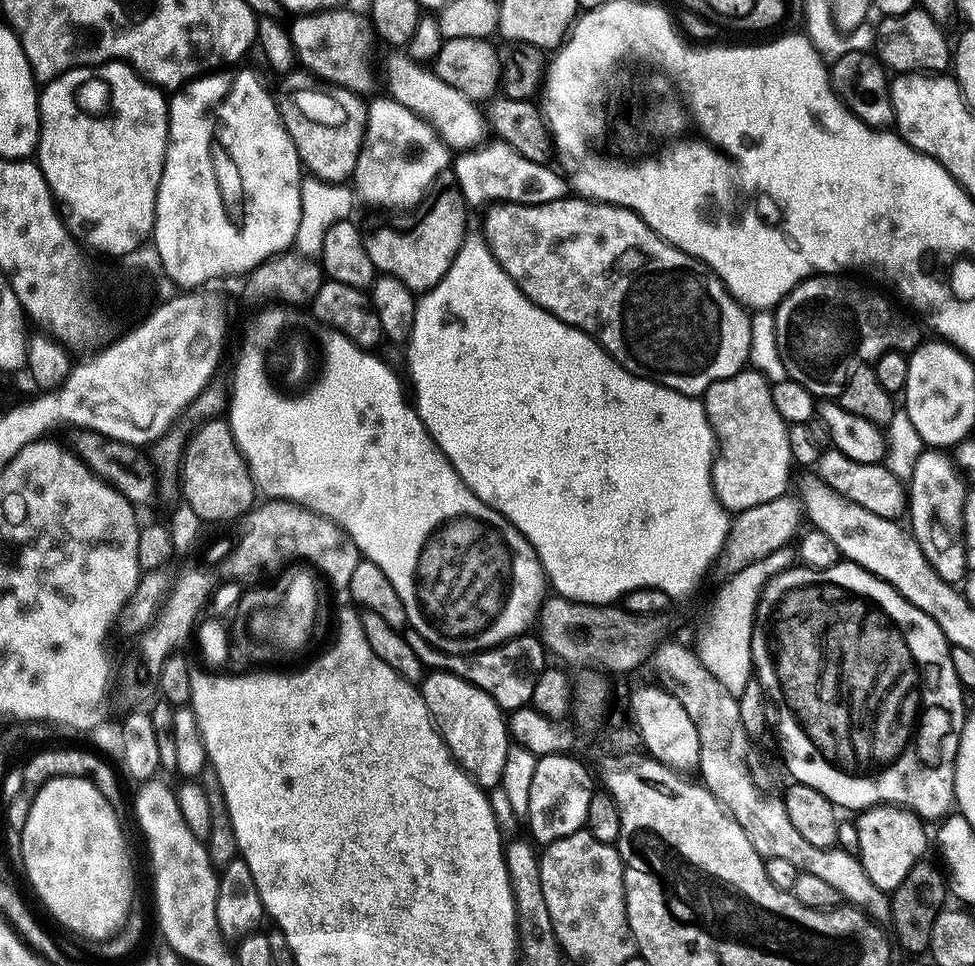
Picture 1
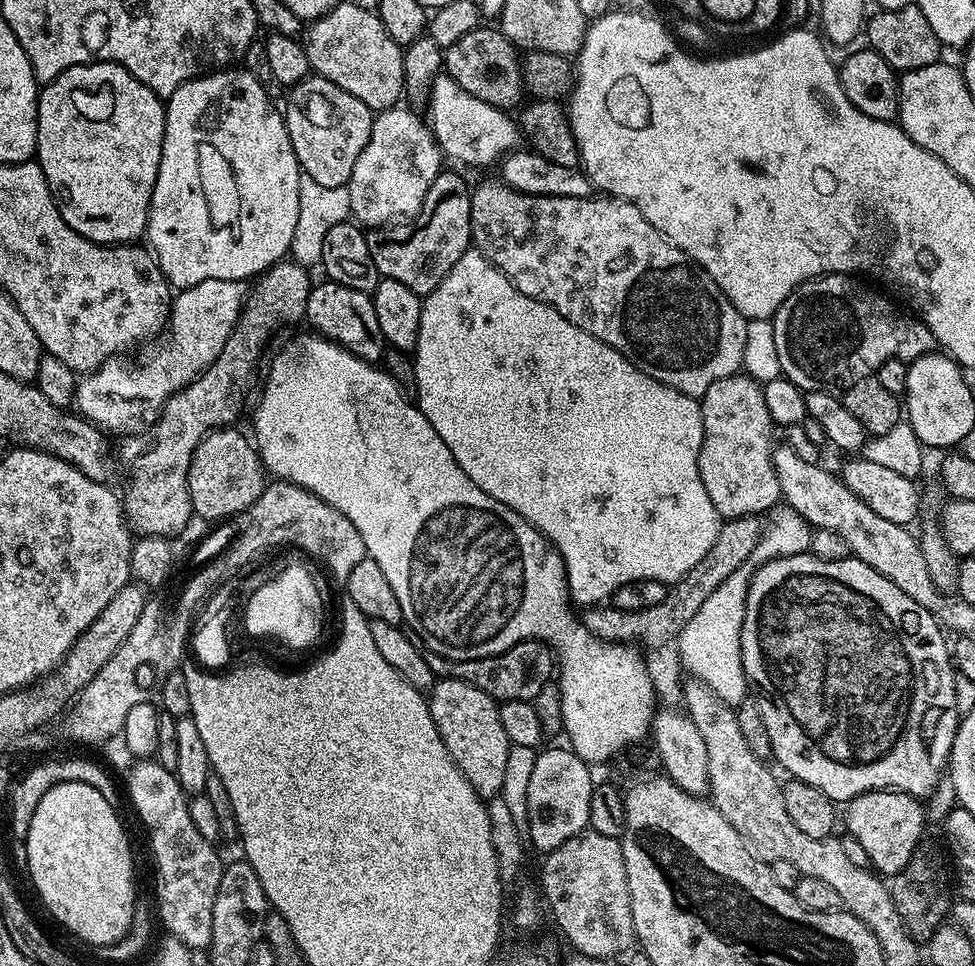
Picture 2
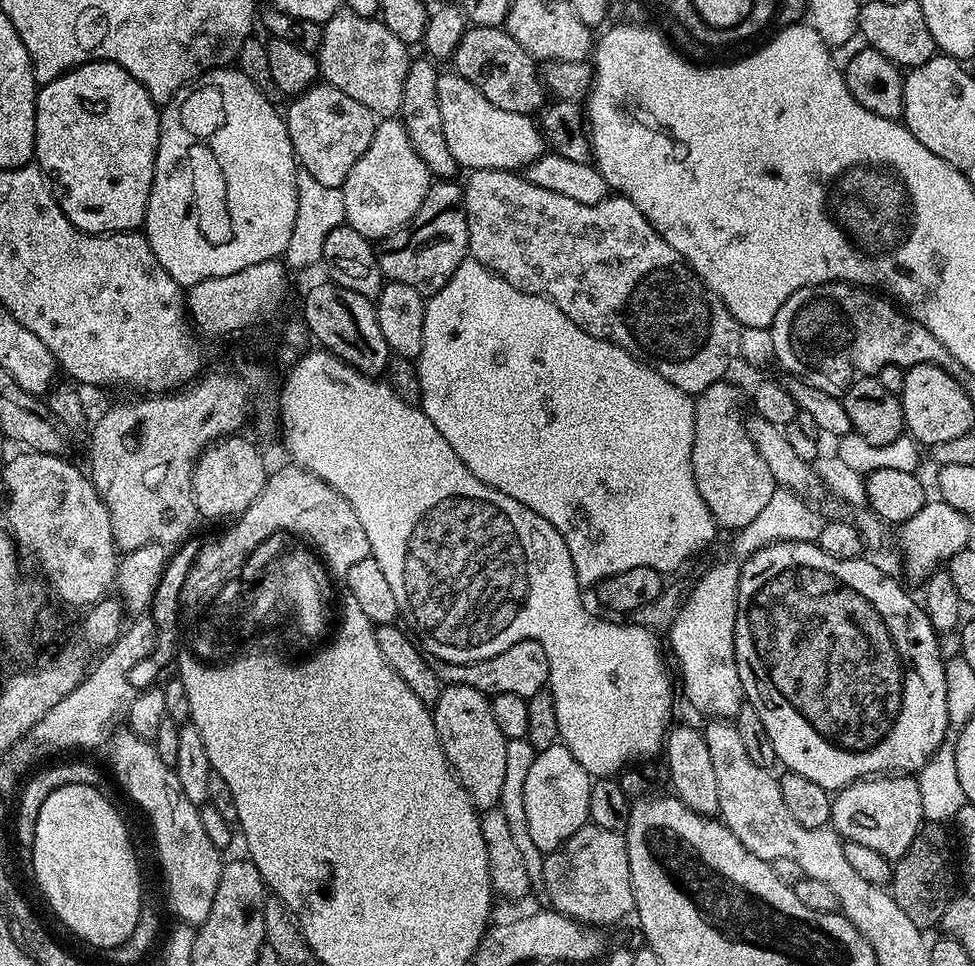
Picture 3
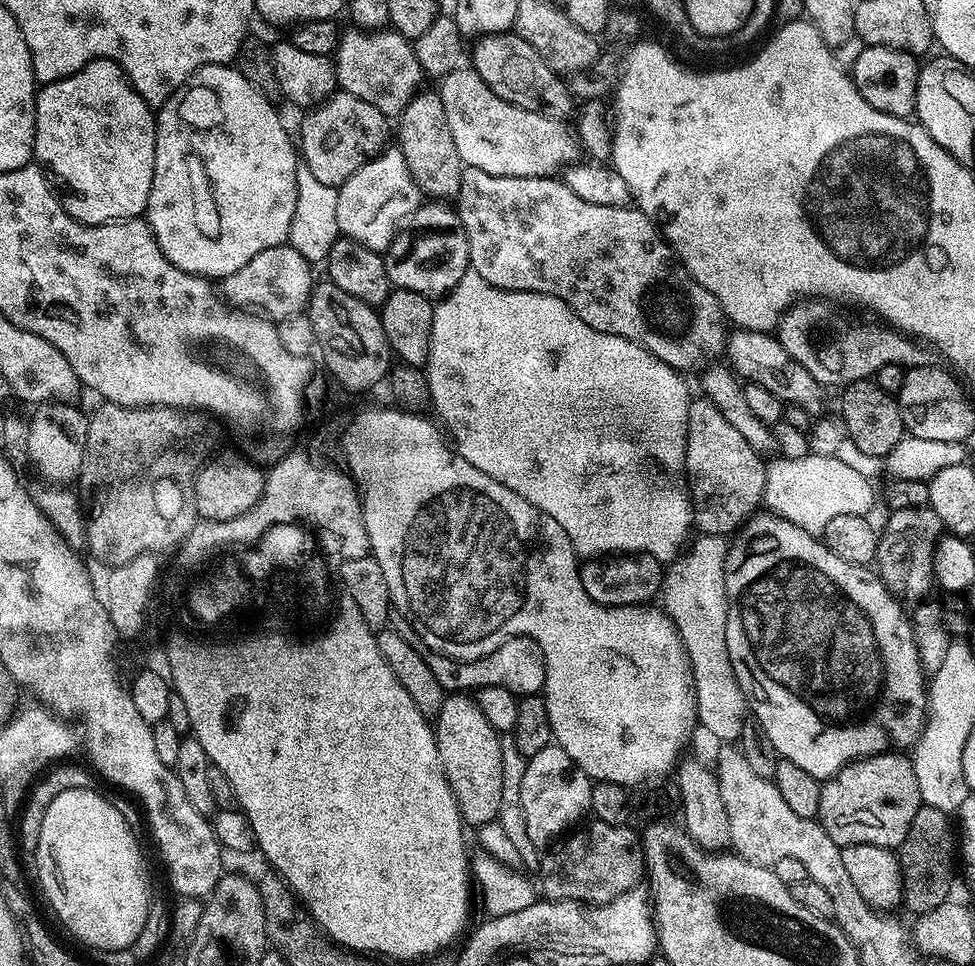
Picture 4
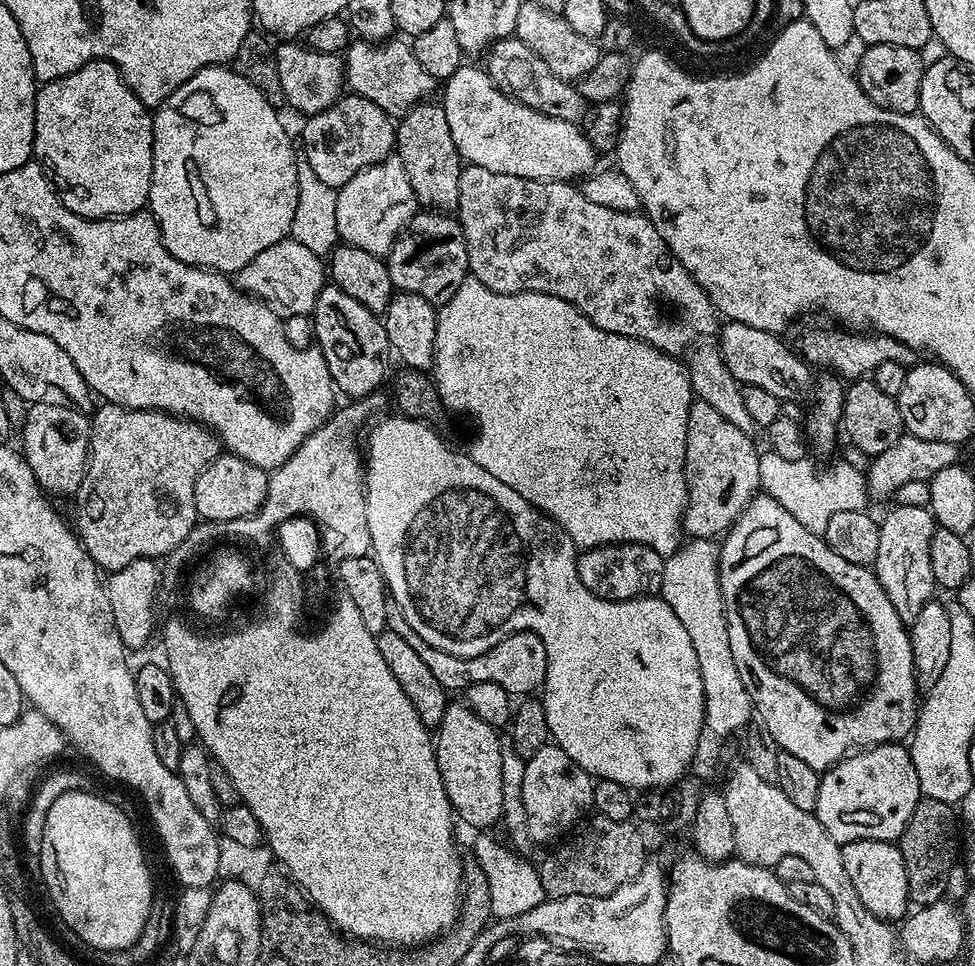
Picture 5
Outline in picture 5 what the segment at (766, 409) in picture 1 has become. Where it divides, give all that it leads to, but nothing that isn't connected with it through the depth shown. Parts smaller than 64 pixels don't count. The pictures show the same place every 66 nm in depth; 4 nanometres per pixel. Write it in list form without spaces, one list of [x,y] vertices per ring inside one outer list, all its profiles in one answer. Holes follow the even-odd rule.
[[[693,399],[688,415],[688,437],[684,455],[684,479],[688,481],[688,497],[684,505],[682,528],[698,540],[720,538],[746,510],[752,497],[761,491],[760,457],[752,445],[753,437],[738,430],[734,422],[726,422],[714,406]]]

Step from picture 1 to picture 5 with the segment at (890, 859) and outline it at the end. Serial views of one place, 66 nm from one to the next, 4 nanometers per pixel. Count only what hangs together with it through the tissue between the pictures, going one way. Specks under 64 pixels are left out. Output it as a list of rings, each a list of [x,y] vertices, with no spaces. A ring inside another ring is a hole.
[[[900,742],[874,744],[870,748],[853,751],[843,760],[836,761],[821,775],[814,815],[817,822],[826,830],[826,834],[830,834],[830,838],[834,838],[838,845],[852,843],[855,840],[896,842],[906,830],[906,822],[910,822],[910,814],[914,814],[921,799],[918,770],[914,770],[911,751]]]

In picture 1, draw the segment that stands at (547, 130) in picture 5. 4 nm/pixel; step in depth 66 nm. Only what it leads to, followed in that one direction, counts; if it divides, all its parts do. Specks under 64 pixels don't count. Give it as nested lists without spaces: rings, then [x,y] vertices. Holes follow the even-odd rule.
[[[396,50],[388,60],[388,92],[391,99],[406,106],[418,118],[431,124],[432,129],[440,135],[441,140],[452,150],[471,150],[485,143],[486,116],[478,109],[477,101],[466,98],[454,86],[442,82],[435,71],[425,70],[419,63],[411,60],[403,51]]]

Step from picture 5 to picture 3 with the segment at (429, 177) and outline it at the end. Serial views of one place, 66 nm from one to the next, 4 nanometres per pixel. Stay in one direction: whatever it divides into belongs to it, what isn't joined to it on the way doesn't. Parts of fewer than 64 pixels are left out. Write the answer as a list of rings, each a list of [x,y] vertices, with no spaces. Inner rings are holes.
[[[416,57],[409,63],[403,88],[400,108],[400,120],[412,145],[418,150],[419,157],[427,164],[431,175],[439,179],[453,179],[458,172],[458,165],[446,143],[442,129],[442,112],[438,107],[437,82],[439,68],[429,57]]]

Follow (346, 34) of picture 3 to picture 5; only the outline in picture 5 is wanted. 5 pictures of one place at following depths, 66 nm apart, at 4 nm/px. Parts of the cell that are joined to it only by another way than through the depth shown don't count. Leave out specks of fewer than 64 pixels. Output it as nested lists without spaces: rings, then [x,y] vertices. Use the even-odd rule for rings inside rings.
[[[400,38],[373,44],[371,41],[353,41],[344,52],[345,83],[358,96],[380,106],[388,116],[400,118],[417,104],[427,101],[438,82],[421,69],[411,45]]]

